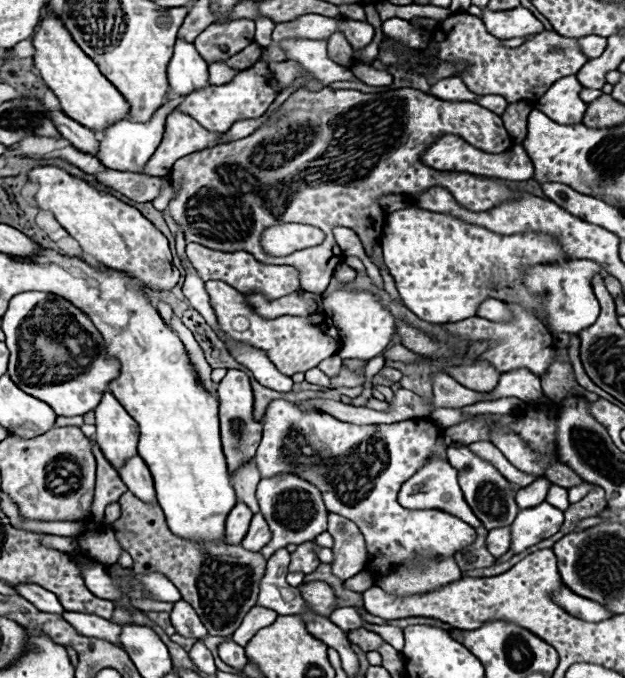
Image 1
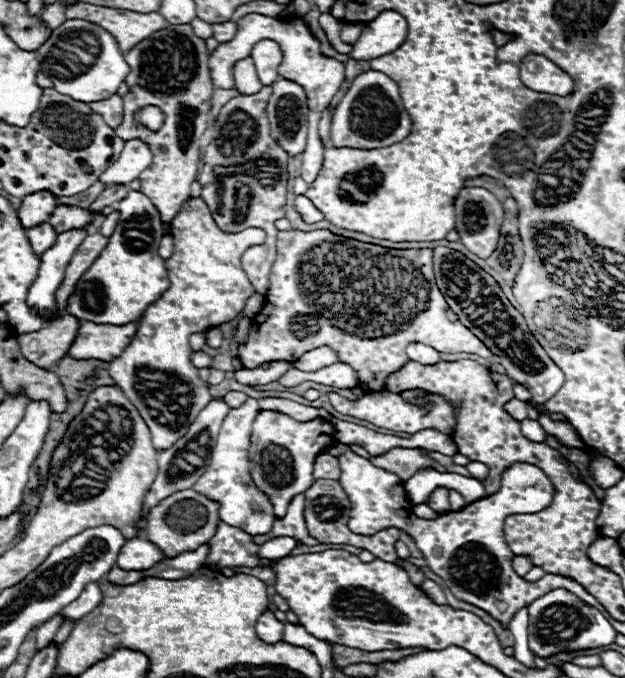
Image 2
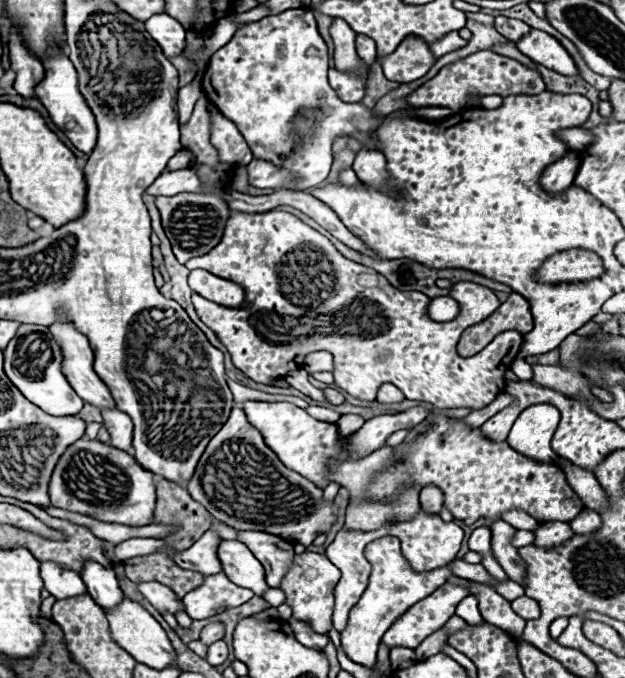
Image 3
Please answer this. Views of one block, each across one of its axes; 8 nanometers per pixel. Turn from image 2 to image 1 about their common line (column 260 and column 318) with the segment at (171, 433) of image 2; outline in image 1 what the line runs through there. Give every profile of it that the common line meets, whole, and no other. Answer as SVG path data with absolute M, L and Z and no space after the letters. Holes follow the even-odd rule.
M278 224L268 228L261 238L263 250L271 256L285 256L318 245L324 234L306 224Z

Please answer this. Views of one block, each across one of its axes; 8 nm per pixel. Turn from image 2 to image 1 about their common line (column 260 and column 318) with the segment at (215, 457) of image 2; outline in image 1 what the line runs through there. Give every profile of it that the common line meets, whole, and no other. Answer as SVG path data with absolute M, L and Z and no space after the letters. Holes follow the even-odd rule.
M274 476L260 480L256 498L260 504L260 512L266 518L272 540L260 550L260 554L268 560L276 550L286 548L288 544L302 544L314 540L320 532L326 530L326 516L328 510L322 502L322 494L316 490L316 486L310 486L310 482L298 478L298 476Z

